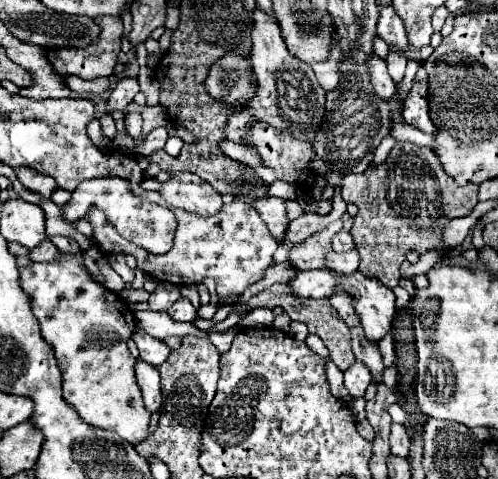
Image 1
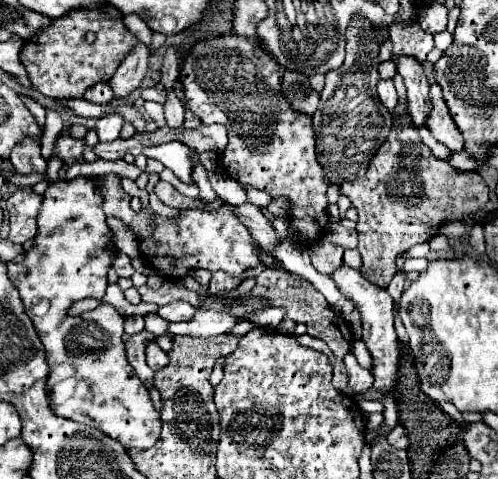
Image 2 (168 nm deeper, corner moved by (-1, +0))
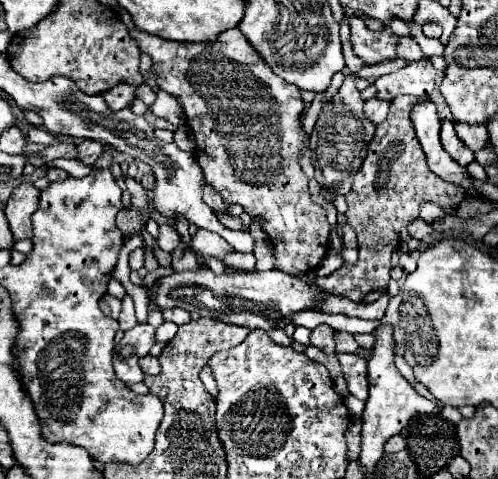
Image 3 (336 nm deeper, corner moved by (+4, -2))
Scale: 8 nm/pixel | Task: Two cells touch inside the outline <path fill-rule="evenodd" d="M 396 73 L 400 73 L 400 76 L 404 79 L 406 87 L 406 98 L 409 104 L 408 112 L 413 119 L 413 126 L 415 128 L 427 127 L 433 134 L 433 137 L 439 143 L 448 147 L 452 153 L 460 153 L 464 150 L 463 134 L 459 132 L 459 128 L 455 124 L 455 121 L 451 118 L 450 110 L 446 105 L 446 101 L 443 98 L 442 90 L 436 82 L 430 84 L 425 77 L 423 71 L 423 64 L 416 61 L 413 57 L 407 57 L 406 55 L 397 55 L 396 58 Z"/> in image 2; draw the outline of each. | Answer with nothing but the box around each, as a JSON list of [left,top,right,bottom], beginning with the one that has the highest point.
[[396,55,432,128],[427,82,464,153]]

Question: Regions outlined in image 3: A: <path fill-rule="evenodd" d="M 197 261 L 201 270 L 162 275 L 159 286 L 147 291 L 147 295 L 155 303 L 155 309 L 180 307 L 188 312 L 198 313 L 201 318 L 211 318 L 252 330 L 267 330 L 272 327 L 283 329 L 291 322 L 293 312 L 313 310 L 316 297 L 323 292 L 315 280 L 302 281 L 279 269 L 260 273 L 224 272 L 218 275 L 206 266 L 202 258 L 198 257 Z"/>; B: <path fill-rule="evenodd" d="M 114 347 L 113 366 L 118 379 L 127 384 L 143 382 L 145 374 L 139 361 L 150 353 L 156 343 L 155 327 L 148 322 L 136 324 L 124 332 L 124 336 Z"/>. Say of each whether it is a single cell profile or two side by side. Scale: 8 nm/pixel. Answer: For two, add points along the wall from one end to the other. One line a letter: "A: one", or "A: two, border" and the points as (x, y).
A: one
B: one

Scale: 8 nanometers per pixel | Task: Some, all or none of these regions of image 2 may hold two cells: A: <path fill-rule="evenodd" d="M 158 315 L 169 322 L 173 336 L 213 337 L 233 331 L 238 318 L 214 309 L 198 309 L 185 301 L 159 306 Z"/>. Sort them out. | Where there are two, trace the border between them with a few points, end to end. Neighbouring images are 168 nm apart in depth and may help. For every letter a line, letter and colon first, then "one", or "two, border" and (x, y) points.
A: two, border (196, 310), (189, 321), (169, 322)

